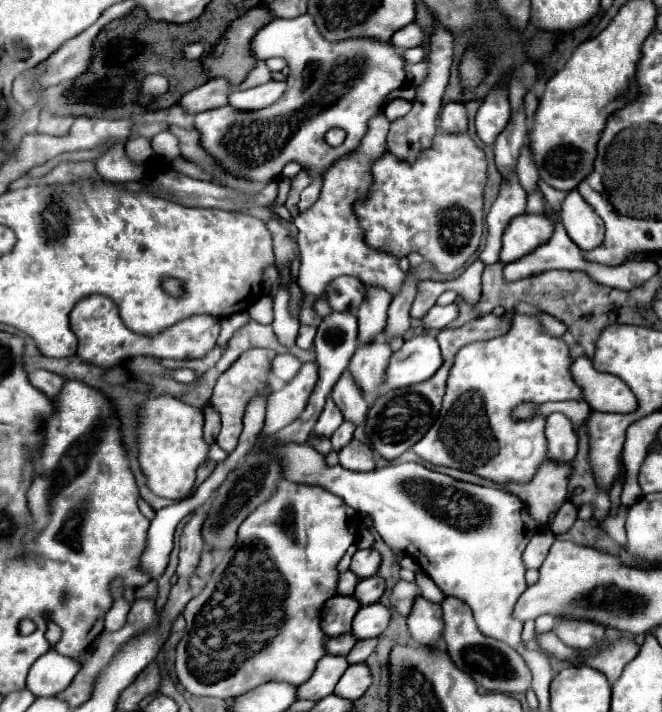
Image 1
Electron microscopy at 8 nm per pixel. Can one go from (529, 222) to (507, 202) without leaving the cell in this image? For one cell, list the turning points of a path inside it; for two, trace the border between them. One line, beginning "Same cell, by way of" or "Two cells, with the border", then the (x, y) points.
Two cells, with the border (500, 262), (499, 256), (503, 245), (502, 237), (504, 231), (512, 219), (515, 219), (518, 215), (523, 215), (525, 212)

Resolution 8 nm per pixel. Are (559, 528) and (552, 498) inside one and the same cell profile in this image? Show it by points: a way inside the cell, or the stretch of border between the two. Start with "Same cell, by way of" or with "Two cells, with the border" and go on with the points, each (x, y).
Two cells, with the border (548, 528), (551, 525), (551, 522), (554, 520), (558, 510), (568, 499)

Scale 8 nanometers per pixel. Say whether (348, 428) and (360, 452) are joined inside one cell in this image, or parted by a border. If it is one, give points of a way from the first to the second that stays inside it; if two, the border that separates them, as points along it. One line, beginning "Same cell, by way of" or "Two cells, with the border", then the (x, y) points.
Two cells, with the border (338, 452), (340, 452), (346, 445), (348, 445), (348, 443), (351, 442), (353, 438)

